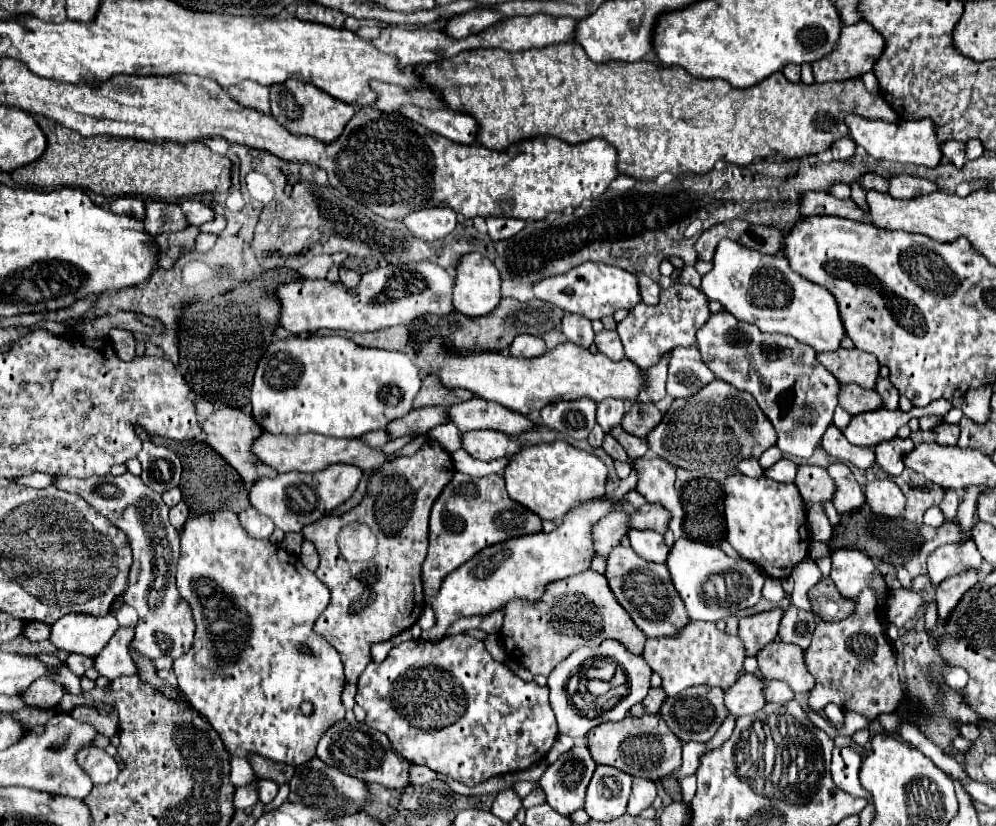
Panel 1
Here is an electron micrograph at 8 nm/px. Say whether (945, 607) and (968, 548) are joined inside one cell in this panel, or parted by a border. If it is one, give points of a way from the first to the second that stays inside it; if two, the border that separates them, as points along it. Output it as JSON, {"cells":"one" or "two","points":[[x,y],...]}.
{"cells":"two","points":[[938,586],[942,581],[954,575],[962,574],[965,570],[977,570]]}

